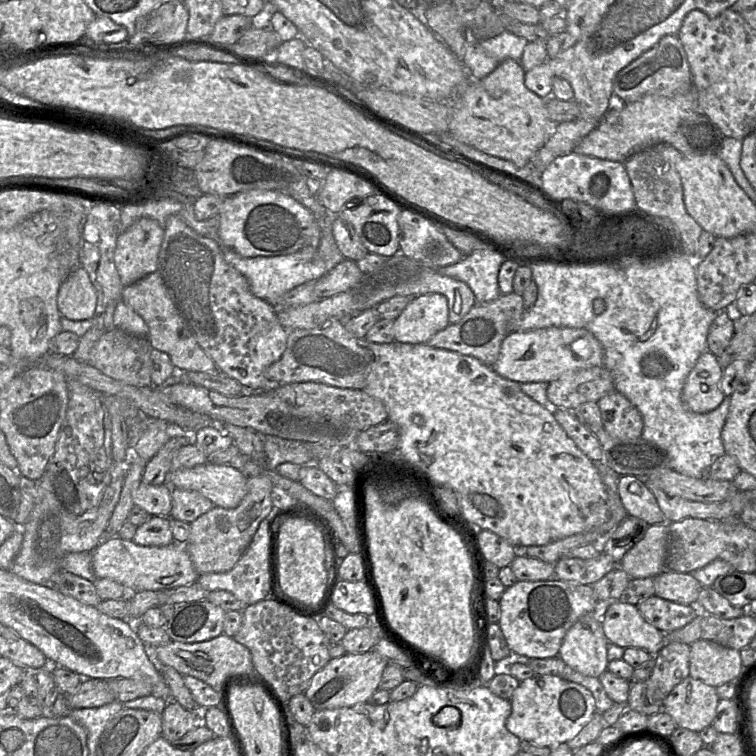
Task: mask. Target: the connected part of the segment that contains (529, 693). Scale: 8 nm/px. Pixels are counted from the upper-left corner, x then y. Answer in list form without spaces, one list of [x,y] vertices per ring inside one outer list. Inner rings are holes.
[[[535,675],[520,681],[510,699],[512,712],[506,728],[523,742],[554,748],[568,743],[591,721],[596,713],[592,693],[584,686],[555,675]]]

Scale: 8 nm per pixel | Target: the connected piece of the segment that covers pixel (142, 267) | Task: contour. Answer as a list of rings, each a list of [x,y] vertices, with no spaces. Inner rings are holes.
[[[141,218],[117,239],[114,262],[125,287],[158,270],[158,254],[164,227],[156,220]]]

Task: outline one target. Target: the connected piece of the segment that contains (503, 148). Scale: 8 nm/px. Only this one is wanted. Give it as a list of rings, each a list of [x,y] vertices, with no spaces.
[[[505,59],[494,71],[482,79],[469,78],[465,90],[454,102],[449,114],[448,133],[458,141],[472,146],[484,153],[513,162],[518,167],[531,163],[536,153],[545,145],[554,133],[555,125],[546,109],[546,99],[537,96],[524,84],[525,71],[520,62]]]

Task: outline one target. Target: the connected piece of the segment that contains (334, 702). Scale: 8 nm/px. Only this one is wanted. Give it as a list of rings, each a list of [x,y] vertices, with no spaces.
[[[375,650],[332,658],[311,679],[304,692],[315,710],[351,707],[364,703],[379,689],[383,671],[388,665],[386,659]]]

